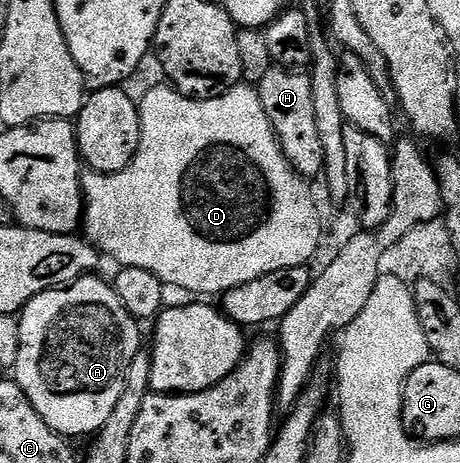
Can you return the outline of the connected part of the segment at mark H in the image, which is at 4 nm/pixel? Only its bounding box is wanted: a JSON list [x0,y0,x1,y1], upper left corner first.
[257,66,325,178]

